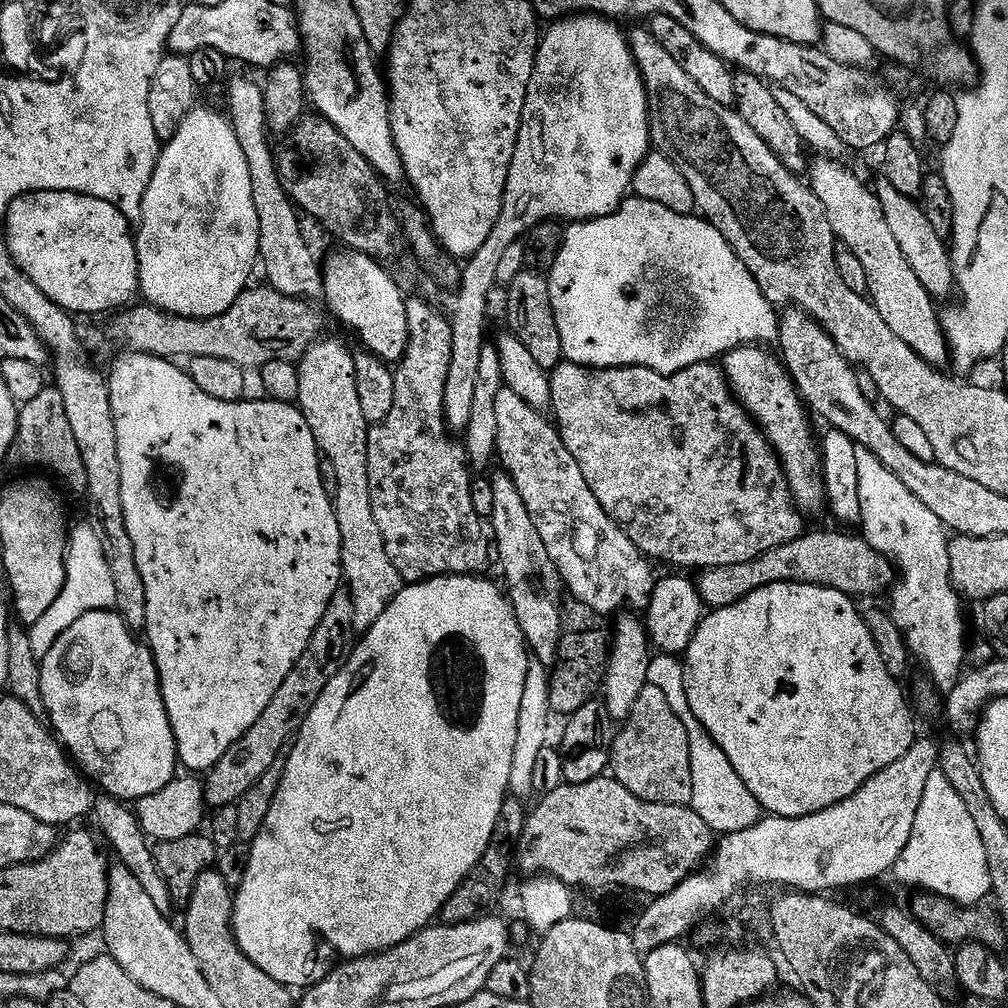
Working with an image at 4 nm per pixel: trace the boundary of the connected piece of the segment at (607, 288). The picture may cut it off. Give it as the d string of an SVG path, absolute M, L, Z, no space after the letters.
M632 198L622 204L619 211L604 216L601 220L569 223L564 233L564 244L560 247L558 258L551 272L547 273L547 278L550 286L550 302L554 306L558 322L558 334L562 334L564 360L569 364L580 364L584 368L649 368L661 372L664 376L672 377L676 372L686 370L695 364L707 364L717 358L723 358L735 348L772 346L780 339L781 317L776 316L777 309L768 301L766 294L762 294L754 274L746 270L742 258L734 254L730 242L726 242L720 231L699 215L674 214L674 210L658 206L658 202Z

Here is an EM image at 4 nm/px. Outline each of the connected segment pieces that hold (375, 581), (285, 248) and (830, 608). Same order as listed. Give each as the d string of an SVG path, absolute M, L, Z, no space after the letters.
M321 338L298 361L298 407L314 430L316 445L323 459L334 462L339 489L334 498L338 530L342 534L342 563L347 591L352 593L354 622L357 629L367 630L382 618L386 606L402 587L398 570L386 554L382 530L374 519L370 502L370 474L368 473L368 429L370 427L362 402L358 399L356 356L340 340Z
M229 79L226 89L228 108L232 129L238 134L242 145L242 154L250 166L250 182L254 186L254 206L258 209L260 219L260 259L262 272L268 275L267 283L284 296L295 300L316 302L324 294L324 274L321 261L316 261L304 232L300 229L301 213L298 211L288 192L284 181L280 179L280 165L277 153L272 153L273 141L270 139L264 89L252 80Z
M778 582L774 586L762 586L754 590L754 594L734 602L734 606L709 611L700 621L698 630L683 657L686 698L690 698L690 710L694 710L694 718L698 718L698 722L706 726L710 738L714 738L714 742L722 746L722 754L730 758L730 766L738 770L738 778L746 782L746 790L750 790L750 794L758 798L765 813L786 818L802 818L818 814L850 798L870 778L874 778L874 774L898 762L898 758L902 758L902 754L910 751L918 739L916 728L912 725L914 712L910 707L909 697L905 689L904 692L900 689L903 688L901 681L892 677L890 670L886 670L882 654L878 654L874 634L868 629L868 621L862 612L856 609L856 604L857 601L851 596L813 584Z

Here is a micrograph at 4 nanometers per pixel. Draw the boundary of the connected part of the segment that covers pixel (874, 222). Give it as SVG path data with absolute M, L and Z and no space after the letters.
M820 158L817 161L817 164L815 161L810 168L812 192L818 198L818 202L822 202L826 210L826 218L830 218L830 226L834 230L837 241L848 248L850 254L858 258L858 262L862 262L866 270L868 296L872 305L878 310L878 314L882 314L882 322L886 322L886 326L890 326L890 330L894 330L894 334L898 334L898 338L902 338L902 342L906 342L906 346L910 346L910 350L914 350L914 354L921 356L927 364L944 366L940 364L949 363L948 337L944 335L941 313L939 311L936 313L937 301L928 293L926 286L918 282L918 274L910 270L910 262L906 262L898 241L894 239L894 234L890 231L890 225L886 223L886 214L882 214L880 199L877 198L875 191L869 186L867 188L862 181L848 173L840 166L841 163L827 158Z

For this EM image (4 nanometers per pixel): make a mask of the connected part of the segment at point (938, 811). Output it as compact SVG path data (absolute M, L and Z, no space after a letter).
M939 771L930 774L926 781L910 842L898 858L894 876L908 888L920 888L916 890L953 900L957 906L976 906L981 903L979 900L989 899L992 879L982 838L962 798L950 786L950 778Z

